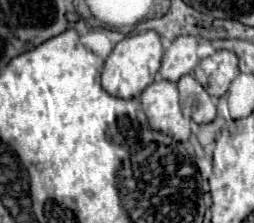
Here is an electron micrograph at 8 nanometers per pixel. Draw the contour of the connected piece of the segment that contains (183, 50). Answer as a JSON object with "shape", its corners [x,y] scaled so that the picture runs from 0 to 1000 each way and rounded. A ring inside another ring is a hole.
{"shape":[[[701,166],[701,175],[685,175],[685,184],[669,193],[669,211],[654,220],[654,238],[646,238],[638,291],[630,291],[622,327],[614,327],[618,341],[626,336],[638,354],[654,354],[654,363],[693,372],[693,390],[701,390],[701,354],[709,354],[717,336],[756,327],[764,300],[787,283],[787,256],[780,256],[772,220],[780,220],[780,175],[772,175],[772,166]]]}

